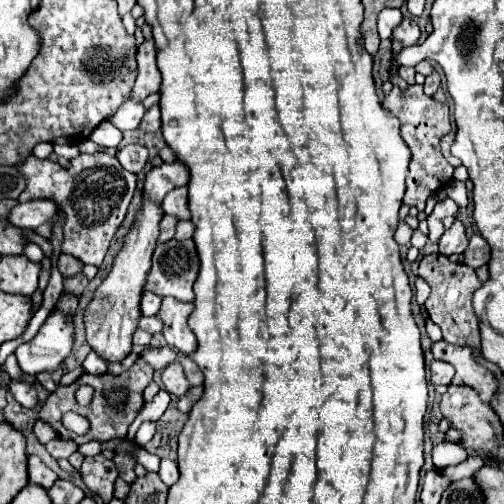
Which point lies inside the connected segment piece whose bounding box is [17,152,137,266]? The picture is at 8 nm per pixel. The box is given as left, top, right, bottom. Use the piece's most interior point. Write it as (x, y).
(95, 192)

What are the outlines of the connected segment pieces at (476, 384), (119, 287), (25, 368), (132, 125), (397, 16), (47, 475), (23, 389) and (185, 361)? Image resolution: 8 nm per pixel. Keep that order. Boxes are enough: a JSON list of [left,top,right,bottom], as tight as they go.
[[431,342,497,402],[85,202,163,362],[15,308,75,376],[109,100,145,132],[379,10,403,40],[27,456,57,488],[7,380,37,408],[181,358,203,386]]

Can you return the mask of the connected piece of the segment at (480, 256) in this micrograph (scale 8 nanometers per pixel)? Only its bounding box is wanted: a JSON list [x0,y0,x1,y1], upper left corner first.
[463,234,491,268]

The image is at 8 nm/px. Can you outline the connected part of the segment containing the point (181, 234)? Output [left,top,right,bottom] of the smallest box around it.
[175,220,195,240]

